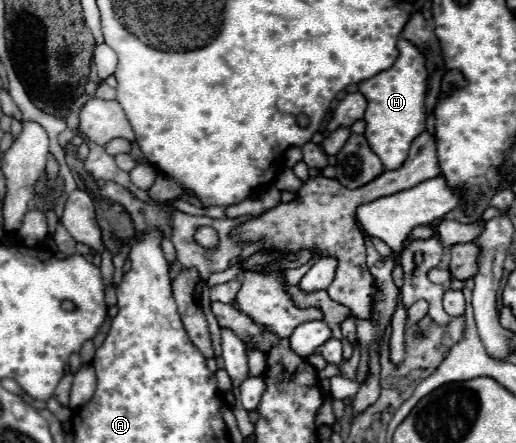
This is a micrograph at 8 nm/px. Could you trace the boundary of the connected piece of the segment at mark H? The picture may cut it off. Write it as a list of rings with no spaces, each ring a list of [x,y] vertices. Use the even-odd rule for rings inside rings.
[[[398,39],[398,59],[394,65],[372,79],[366,79],[358,85],[358,89],[368,99],[366,109],[366,139],[372,151],[382,159],[386,169],[398,169],[410,149],[410,143],[424,131],[426,115],[424,115],[424,97],[426,97],[426,67],[424,55],[418,47],[408,43],[406,39]]]

